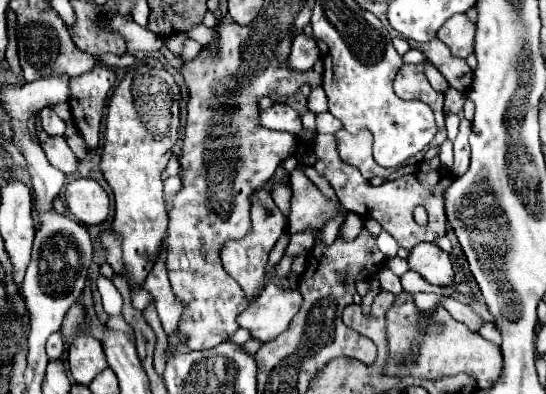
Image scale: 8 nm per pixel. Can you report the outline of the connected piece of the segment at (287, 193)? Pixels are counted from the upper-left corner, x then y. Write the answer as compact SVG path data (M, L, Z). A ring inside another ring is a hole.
M274 182L274 184L270 186L270 194L272 194L276 206L280 208L280 212L282 212L284 216L288 216L288 212L290 212L290 196L292 196L290 186L284 184L284 182Z

